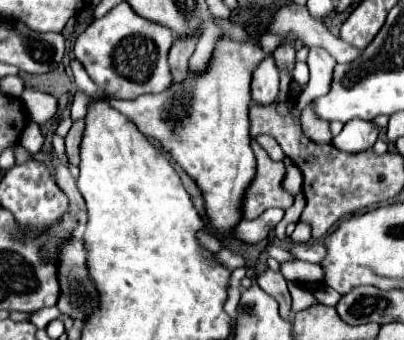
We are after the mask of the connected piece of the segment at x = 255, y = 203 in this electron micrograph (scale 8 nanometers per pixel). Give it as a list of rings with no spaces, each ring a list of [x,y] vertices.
[[[252,142],[252,150],[258,160],[258,172],[244,198],[244,218],[248,220],[258,218],[268,208],[290,206],[294,202],[294,196],[282,186],[286,166],[282,162],[274,162],[256,142]]]

